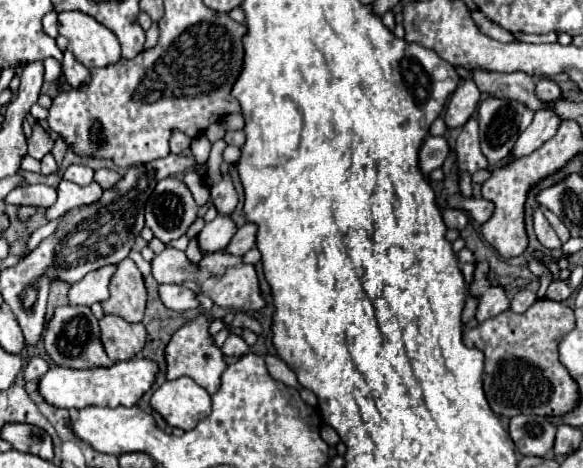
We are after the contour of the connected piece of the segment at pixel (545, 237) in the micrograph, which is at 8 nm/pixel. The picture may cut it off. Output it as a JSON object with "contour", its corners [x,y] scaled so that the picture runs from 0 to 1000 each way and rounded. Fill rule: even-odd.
{"contour":[[[921,442],[914,451],[914,481],[918,481],[918,498],[921,498],[921,511],[938,528],[938,532],[959,532],[962,528],[962,515],[955,511],[955,498],[949,494],[949,485],[938,476],[938,468],[931,464],[931,451],[928,442]]]}

